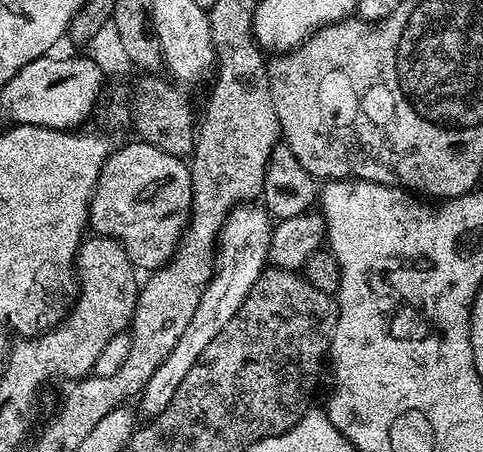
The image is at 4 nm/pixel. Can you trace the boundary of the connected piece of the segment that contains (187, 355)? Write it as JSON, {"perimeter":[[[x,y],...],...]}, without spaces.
{"perimeter":[[[254,204],[238,205],[226,217],[225,226],[219,232],[215,274],[201,295],[192,322],[184,328],[184,333],[180,334],[168,358],[156,368],[155,373],[145,384],[145,390],[139,393],[136,408],[143,419],[151,420],[164,412],[168,403],[172,402],[177,387],[184,382],[185,375],[192,370],[205,347],[240,310],[244,299],[267,267],[273,225],[270,214],[263,207]]]}

